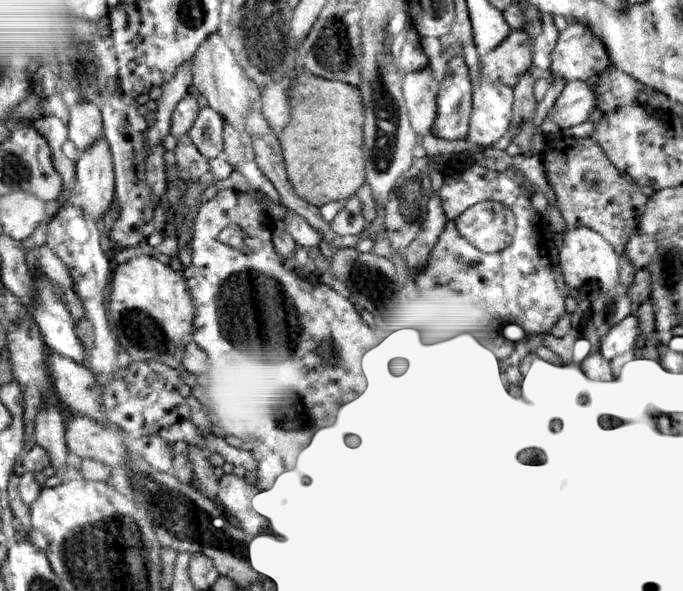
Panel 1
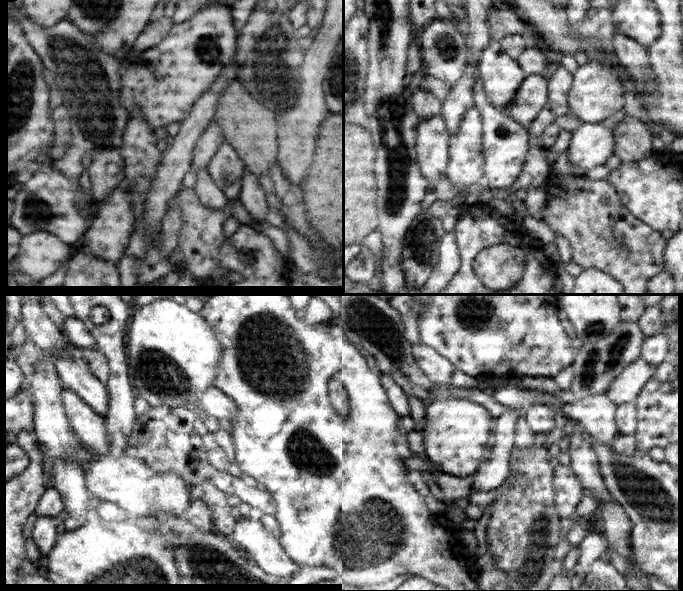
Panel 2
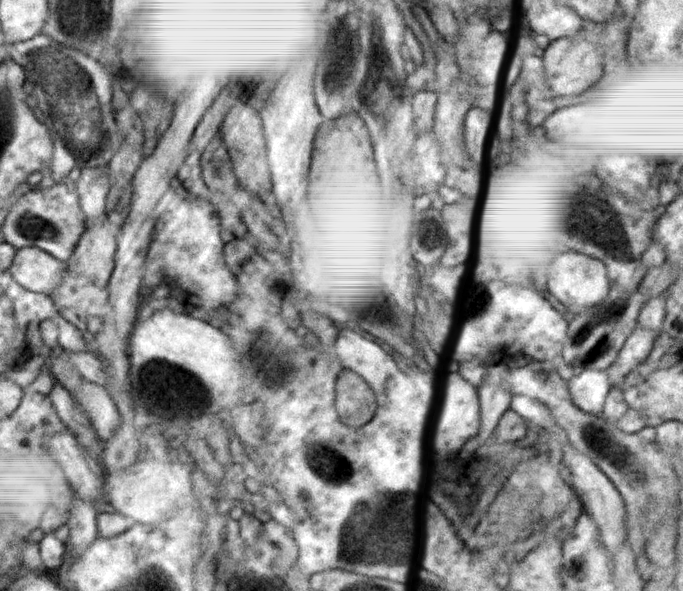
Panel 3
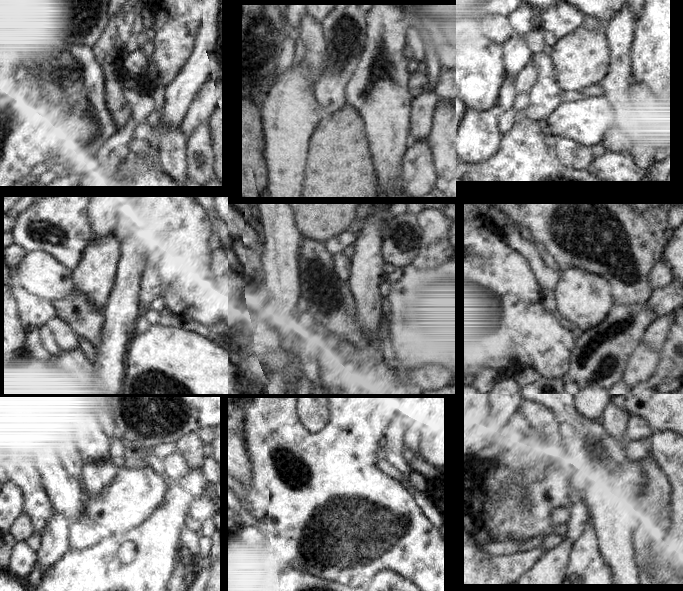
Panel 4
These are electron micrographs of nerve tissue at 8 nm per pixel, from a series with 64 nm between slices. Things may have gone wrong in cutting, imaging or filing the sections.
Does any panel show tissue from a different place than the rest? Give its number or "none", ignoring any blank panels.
none

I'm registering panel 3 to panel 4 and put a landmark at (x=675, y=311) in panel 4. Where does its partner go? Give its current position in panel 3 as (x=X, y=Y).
(x=672, y=287)

